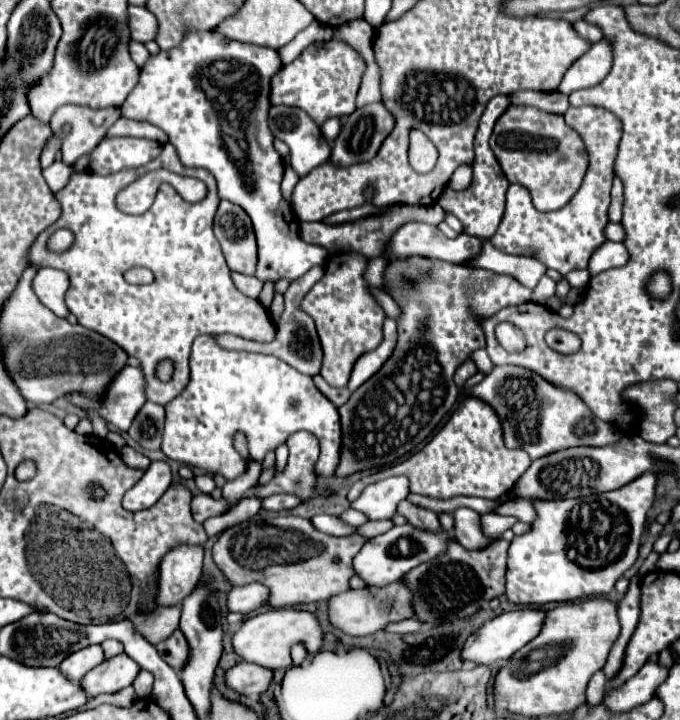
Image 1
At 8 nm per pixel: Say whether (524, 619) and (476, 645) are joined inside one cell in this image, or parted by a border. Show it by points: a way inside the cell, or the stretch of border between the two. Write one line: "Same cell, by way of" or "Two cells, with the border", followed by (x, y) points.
Same cell, by way of (508, 642)

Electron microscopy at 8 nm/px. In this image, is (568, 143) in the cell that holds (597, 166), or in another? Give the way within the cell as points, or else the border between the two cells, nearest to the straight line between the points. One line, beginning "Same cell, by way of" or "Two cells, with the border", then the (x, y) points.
Two cells, with the border (562, 208), (578, 192), (588, 166), (584, 142), (576, 131), (566, 125), (564, 116)

